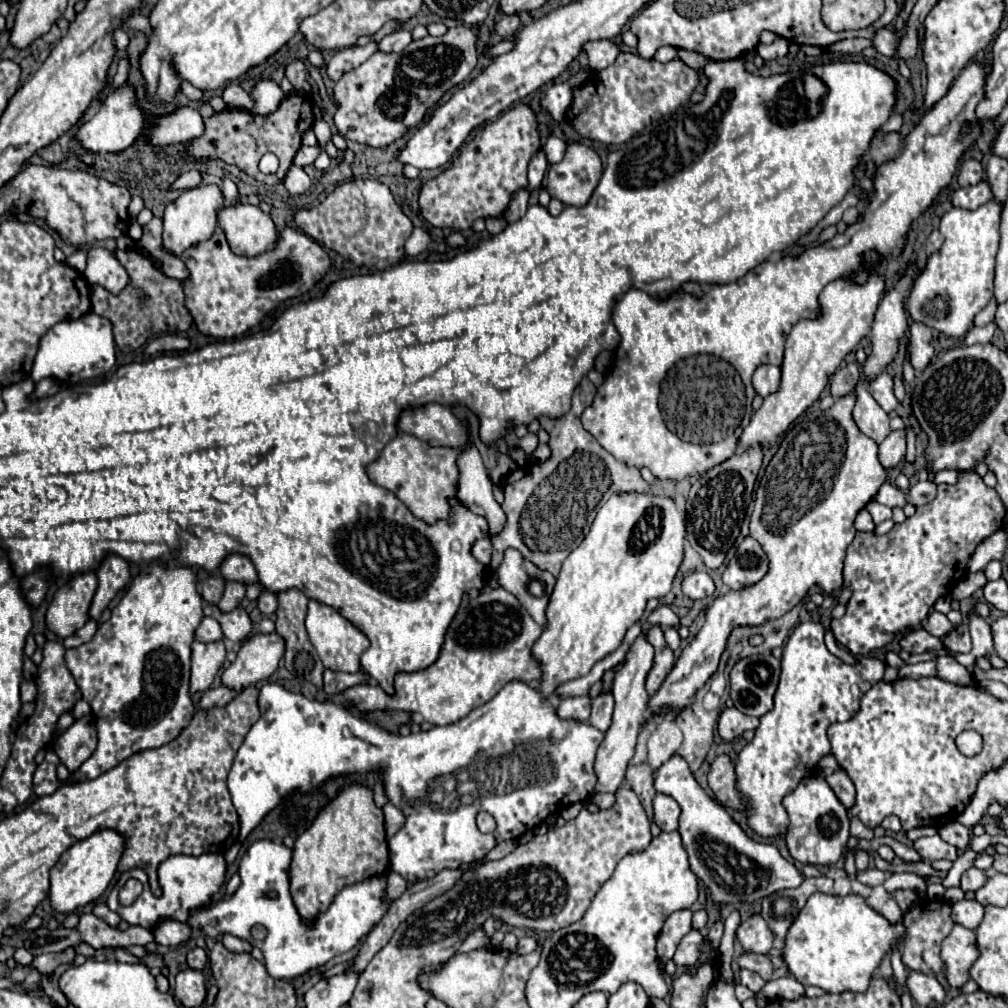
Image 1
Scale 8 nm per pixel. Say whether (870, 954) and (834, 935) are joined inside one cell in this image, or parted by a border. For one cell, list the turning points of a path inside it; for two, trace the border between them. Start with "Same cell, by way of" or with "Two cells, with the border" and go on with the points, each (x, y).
Same cell, by way of (862, 955)

